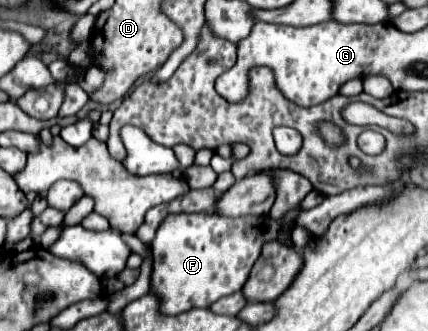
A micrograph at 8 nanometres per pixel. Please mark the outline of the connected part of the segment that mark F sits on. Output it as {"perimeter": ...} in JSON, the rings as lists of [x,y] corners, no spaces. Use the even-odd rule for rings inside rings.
{"perimeter":[[[211,213],[169,215],[159,227],[153,241],[155,261],[153,261],[153,275],[151,275],[151,291],[163,299],[161,311],[169,315],[179,315],[195,307],[211,307],[217,299],[231,295],[235,291],[241,291],[267,239],[289,241],[289,235],[281,231],[281,223],[271,219],[269,215],[247,217],[247,219],[215,219],[215,215]]]}

